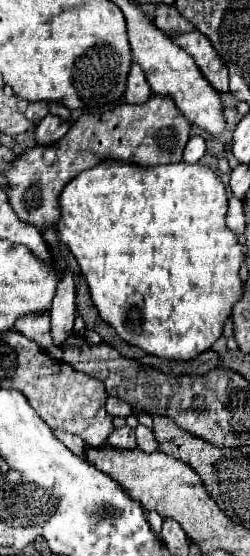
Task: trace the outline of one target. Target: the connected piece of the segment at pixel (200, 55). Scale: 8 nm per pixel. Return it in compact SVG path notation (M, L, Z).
M194 30L190 34L172 36L172 40L194 58L194 62L198 64L200 72L210 82L210 86L214 86L220 94L230 90L228 88L228 68L220 60L220 56L214 52L210 40L202 32Z

